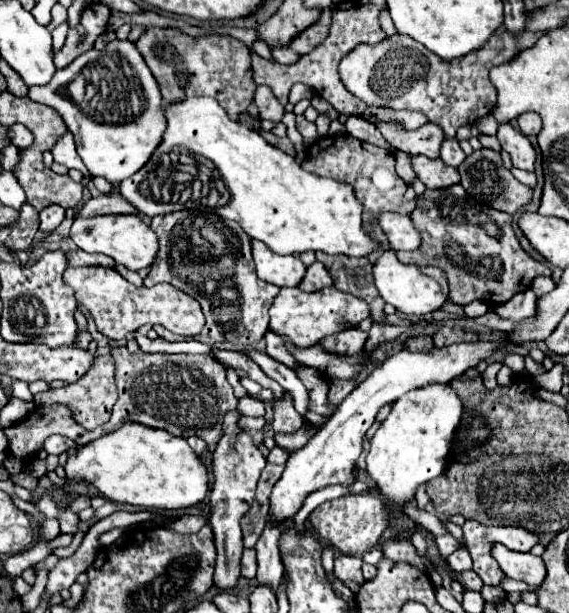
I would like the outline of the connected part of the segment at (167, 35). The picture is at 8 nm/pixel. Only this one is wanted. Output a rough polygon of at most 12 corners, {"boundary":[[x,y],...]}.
{"boundary":[[150,29],[136,49],[166,105],[206,95],[238,115],[256,89],[228,35]]}

